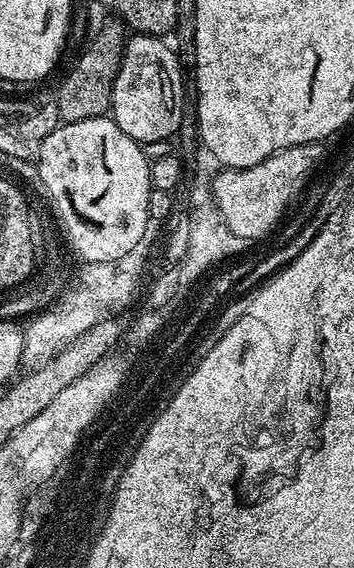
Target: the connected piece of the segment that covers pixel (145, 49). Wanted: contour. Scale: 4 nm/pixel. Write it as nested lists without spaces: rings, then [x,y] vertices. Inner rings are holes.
[[[132,33],[126,39],[120,70],[113,80],[110,117],[134,142],[174,139],[183,122],[183,70],[162,37]]]

